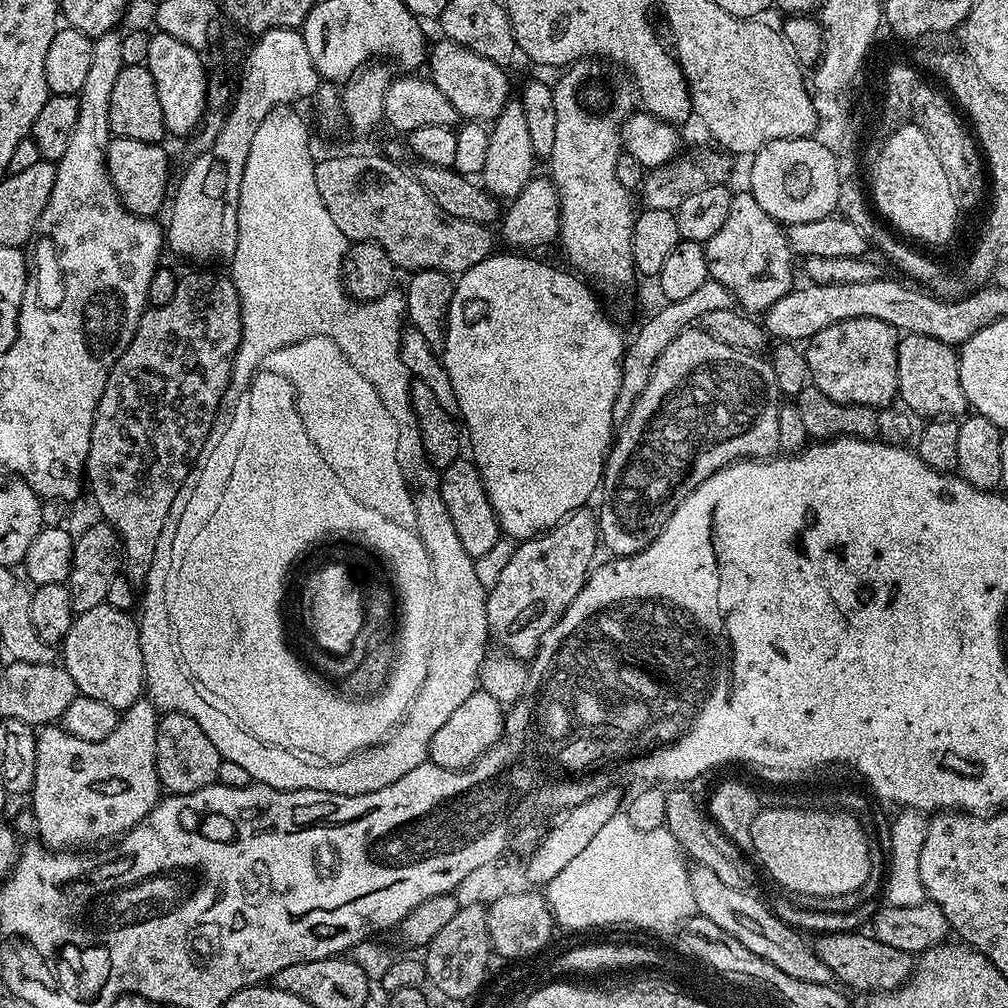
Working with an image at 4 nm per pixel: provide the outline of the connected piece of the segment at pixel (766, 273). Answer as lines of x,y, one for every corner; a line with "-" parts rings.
737,191
730,202
730,215
714,238
705,240
706,266
711,279
722,282
732,292
732,299
745,313
763,314
774,302
792,291
792,260
787,231
772,220
752,197
751,191

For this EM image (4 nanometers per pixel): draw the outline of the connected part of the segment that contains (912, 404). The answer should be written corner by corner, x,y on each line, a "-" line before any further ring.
905,335
898,346
898,396
903,407
925,418
963,417
970,405
962,390
957,349
934,338

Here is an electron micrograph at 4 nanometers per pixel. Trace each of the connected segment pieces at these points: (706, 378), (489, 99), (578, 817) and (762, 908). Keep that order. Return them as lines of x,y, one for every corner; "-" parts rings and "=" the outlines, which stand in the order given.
689,327
687,332
678,334
670,346
666,346
666,354
658,358
654,366
654,374
650,374
650,382
646,382
646,390
638,394
638,402
634,402
634,410
630,410
630,418
626,418
624,424
619,425
608,453
608,462
604,465
604,479
602,481
602,496
604,492
604,505
598,508
598,523
600,526
600,538
603,547
608,547
613,557
633,556
635,552
641,552
649,542
664,528
664,524
674,514
674,510
695,490
706,478
710,478
718,470
722,470
727,464
735,464
738,460
762,460
777,455
780,443
778,442
778,414
782,397
778,386
774,382
774,370
771,363
763,355
750,352
739,352
722,342
718,342
710,333
699,327
=
440,38
437,44
433,43
426,61
426,72
434,86
438,86
442,94
446,94
457,117
465,121
491,122
508,105
509,73
490,62
490,58
482,58
482,54
474,54
474,50
466,50
466,46
458,42
=
597,791
590,799
583,800
583,802
576,805
575,808
567,809
567,811
561,815
564,816
561,820
553,822
552,829
545,834
540,845
533,850
532,857
523,865
529,885
546,886
550,883
552,878
557,877
557,875
589,845
593,837
597,835
598,830
601,829
610,818
613,818
616,813
621,811
622,800
620,804
620,796
616,793
619,791
604,791
608,792
=
693,863
688,868
691,893
697,902
697,913
710,918
717,926
722,926
726,934
734,934
746,950
758,954
758,958
766,958
782,974
790,974
790,978
802,978
802,982
818,982
819,984
832,984
834,977
830,966
818,958
815,947
803,940
801,933
794,927
789,927
773,913
773,909
763,904
751,891
734,886
726,886
714,870
706,870
706,866

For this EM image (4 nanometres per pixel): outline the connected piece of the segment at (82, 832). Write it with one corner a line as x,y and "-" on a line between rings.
141,698
123,709
114,734
102,738
102,742
86,742
74,738
63,726
44,726
36,737
36,761
34,762
34,782
32,816
36,819
39,843
53,850
84,850
87,844
99,840
115,841
117,837
133,828
161,799
162,789
156,769
156,721
158,710
152,701

